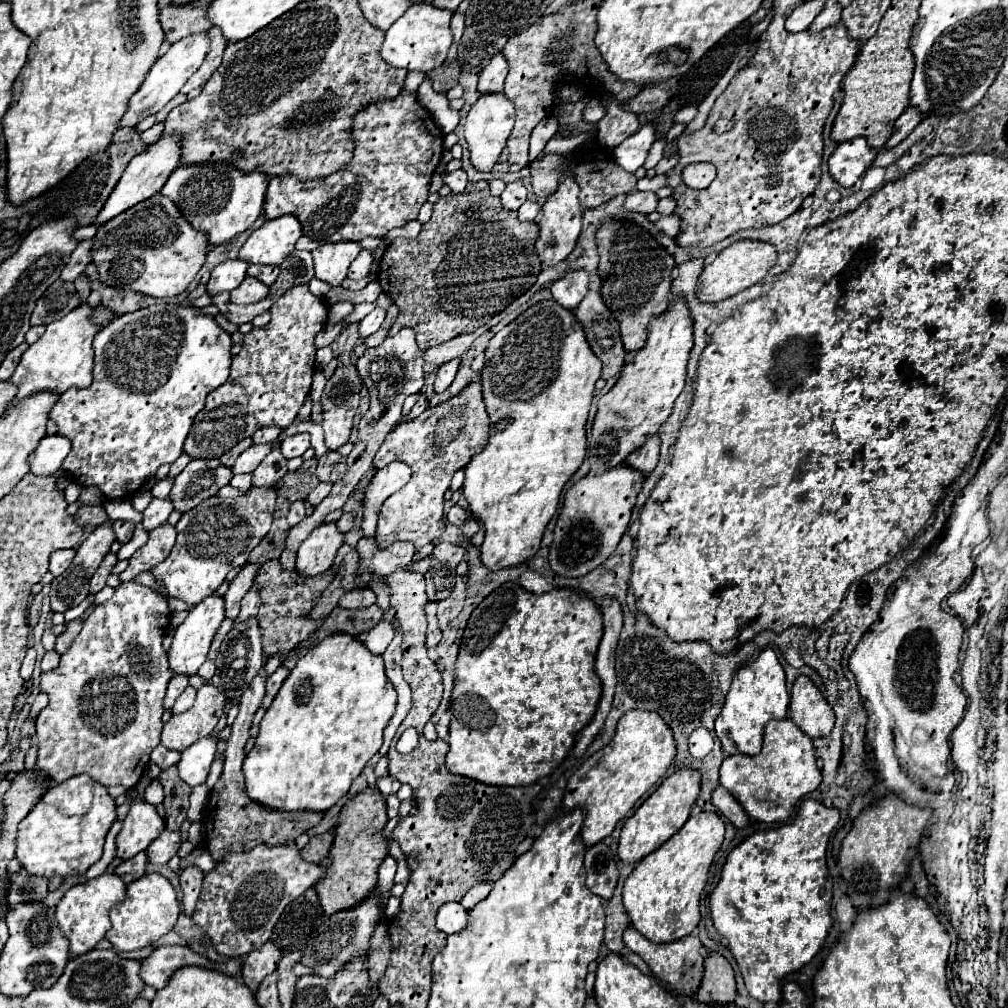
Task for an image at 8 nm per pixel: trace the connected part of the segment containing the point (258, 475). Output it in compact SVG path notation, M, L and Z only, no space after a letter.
M274 445L272 451L266 455L266 459L254 469L252 473L252 485L254 487L272 487L278 479L286 475L286 459L280 453L280 447Z

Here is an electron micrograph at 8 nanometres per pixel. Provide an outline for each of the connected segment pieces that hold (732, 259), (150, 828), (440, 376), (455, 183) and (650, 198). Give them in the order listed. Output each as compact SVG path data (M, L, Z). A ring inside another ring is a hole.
M740 239L734 241L730 247L718 253L718 257L704 267L698 279L698 299L706 303L716 303L726 297L732 297L740 293L742 289L748 289L750 285L758 283L760 279L766 277L766 273L774 267L776 263L776 247L770 243L758 243L752 239Z
M136 789L126 793L132 801L132 807L124 819L122 831L116 837L116 855L120 859L130 859L140 851L146 851L148 845L164 829L164 819L156 813L156 807L138 799Z
M460 357L450 359L448 363L440 365L440 369L438 369L438 373L436 373L436 383L434 383L434 391L436 391L436 393L442 393L446 387L450 387L450 383L452 383L454 377L456 377L458 365L460 365Z
M458 169L458 171L452 171L452 173L448 173L448 175L444 175L444 183L452 189L452 193L460 193L464 187L466 187L466 173L462 171L462 169Z
M632 191L628 197L626 197L626 203L624 207L628 211L640 211L640 213L652 213L658 205L658 195L656 193L650 193L650 191Z

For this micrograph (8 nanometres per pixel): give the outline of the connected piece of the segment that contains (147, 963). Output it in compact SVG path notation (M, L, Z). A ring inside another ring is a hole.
M186 945L156 947L154 953L142 963L142 979L146 985L152 985L154 989L162 989L170 981L170 977L182 967L206 967L206 969L222 971L226 975L236 975L242 967L242 957L228 959L226 963L216 963L204 959L202 955L198 955Z

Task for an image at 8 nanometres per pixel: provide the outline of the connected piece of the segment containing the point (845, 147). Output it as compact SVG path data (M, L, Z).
M856 137L850 141L844 141L836 147L832 157L828 159L830 175L842 185L852 187L860 175L866 173L866 169L876 159L876 151L866 143L866 139Z

